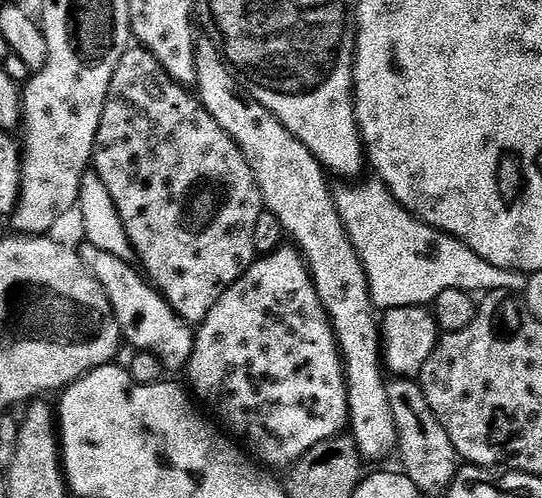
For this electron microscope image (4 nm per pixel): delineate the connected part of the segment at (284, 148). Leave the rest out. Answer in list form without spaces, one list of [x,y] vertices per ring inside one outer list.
[[[208,38],[198,39],[197,53],[195,54],[195,70],[197,71],[197,83],[195,85],[196,95],[201,101],[201,105],[211,114],[211,118],[215,118],[215,122],[219,122],[219,126],[223,126],[223,130],[227,130],[227,134],[239,146],[239,150],[243,154],[243,158],[247,158],[247,166],[251,166],[251,174],[255,174],[255,182],[261,191],[261,203],[264,211],[275,214],[275,218],[279,218],[279,226],[282,233],[286,237],[289,236],[292,243],[301,251],[301,257],[305,259],[305,264],[309,267],[309,273],[313,276],[315,282],[315,294],[319,294],[319,302],[323,304],[323,310],[327,314],[327,318],[333,327],[333,333],[337,339],[337,348],[341,351],[341,363],[345,366],[345,385],[347,386],[347,406],[349,407],[349,423],[348,431],[351,433],[356,448],[361,453],[366,461],[381,460],[384,456],[394,455],[397,448],[397,427],[395,426],[395,414],[391,414],[391,402],[387,402],[387,376],[383,371],[383,357],[381,354],[381,329],[379,327],[379,316],[373,307],[373,299],[371,298],[371,290],[367,282],[367,270],[363,270],[363,262],[359,258],[359,254],[355,250],[355,246],[351,242],[351,238],[347,234],[347,230],[343,226],[343,220],[339,218],[339,210],[333,201],[334,189],[329,188],[330,177],[327,175],[324,168],[314,156],[311,150],[307,150],[307,146],[303,146],[303,142],[299,142],[299,138],[295,138],[283,126],[283,122],[279,122],[279,118],[275,118],[275,114],[268,112],[259,102],[255,102],[255,98],[251,98],[248,92],[241,87],[232,68],[226,64],[225,59],[221,57],[221,51],[217,49],[216,44]]]

